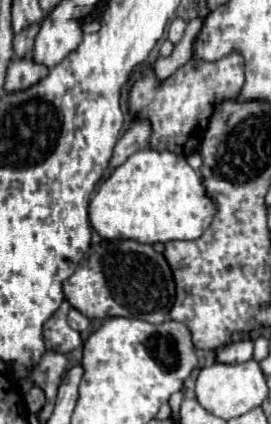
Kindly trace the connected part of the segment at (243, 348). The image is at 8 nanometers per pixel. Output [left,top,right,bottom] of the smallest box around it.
[217,339,253,363]

